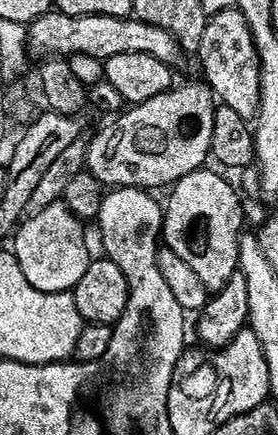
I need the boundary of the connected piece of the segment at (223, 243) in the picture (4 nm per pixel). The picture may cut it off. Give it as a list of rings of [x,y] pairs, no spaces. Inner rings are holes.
[[[199,169],[188,173],[169,188],[170,196],[164,199],[161,242],[199,275],[207,292],[213,293],[219,291],[224,281],[228,281],[228,277],[232,277],[232,273],[238,270],[238,239],[244,234],[244,227],[242,203],[238,200],[237,189],[224,176],[217,175],[222,173],[217,170],[214,170],[215,172],[206,170]]]

